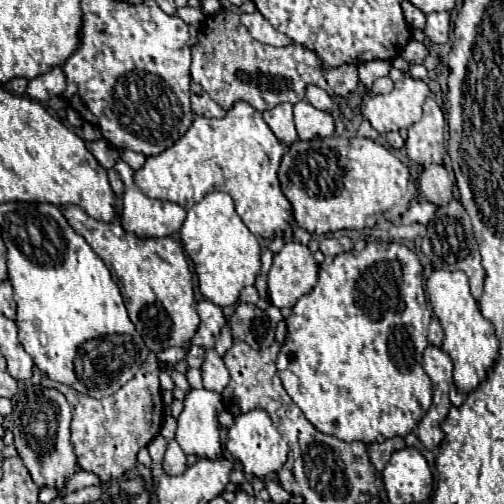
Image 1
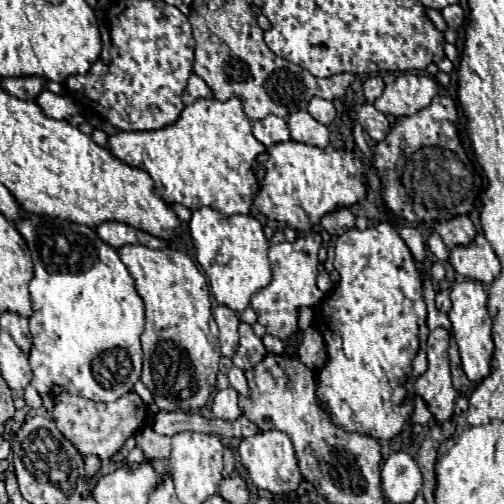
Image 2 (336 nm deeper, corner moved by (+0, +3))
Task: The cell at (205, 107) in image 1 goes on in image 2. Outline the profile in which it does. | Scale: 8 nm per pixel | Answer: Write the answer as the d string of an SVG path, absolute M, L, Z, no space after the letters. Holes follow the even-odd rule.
M192 74L190 80L188 80L188 86L186 86L184 94L182 94L182 102L192 104L198 98L212 98L212 90L206 86L206 82L200 76Z

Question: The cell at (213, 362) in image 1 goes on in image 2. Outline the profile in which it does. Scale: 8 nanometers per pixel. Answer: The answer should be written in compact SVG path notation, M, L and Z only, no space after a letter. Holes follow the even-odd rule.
M228 386L226 390L218 390L212 400L212 412L216 418L236 420L242 414L238 408L238 392L232 386Z

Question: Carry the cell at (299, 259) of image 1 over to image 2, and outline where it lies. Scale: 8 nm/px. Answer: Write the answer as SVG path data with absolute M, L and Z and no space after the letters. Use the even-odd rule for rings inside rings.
M320 234L300 236L294 242L282 242L274 244L268 250L268 258L272 264L272 280L268 286L260 288L252 300L250 306L258 314L258 322L266 326L266 332L272 336L288 336L288 332L296 332L298 322L296 314L300 306L316 306L322 300L322 292L316 286L318 276L318 251L321 247Z

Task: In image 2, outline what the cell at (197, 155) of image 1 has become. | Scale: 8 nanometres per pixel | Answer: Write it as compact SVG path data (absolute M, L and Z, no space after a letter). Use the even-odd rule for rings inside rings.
M214 98L196 100L194 104L184 108L184 112L174 124L150 132L118 132L108 138L108 148L124 164L148 172L150 178L154 180L156 194L168 204L176 202L190 210L212 206L224 216L250 212L256 192L260 188L260 180L254 170L256 158L266 152L266 146L254 138L252 124L246 118L242 110L242 102L238 98L230 98L226 102L218 102Z

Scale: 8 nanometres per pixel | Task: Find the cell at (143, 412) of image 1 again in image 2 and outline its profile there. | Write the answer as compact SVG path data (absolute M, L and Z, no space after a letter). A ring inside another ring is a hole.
M62 392L56 396L52 410L52 418L64 438L68 438L82 456L98 456L102 462L108 462L110 456L116 454L122 444L144 426L146 416L148 408L136 392L128 392L116 402L94 402Z

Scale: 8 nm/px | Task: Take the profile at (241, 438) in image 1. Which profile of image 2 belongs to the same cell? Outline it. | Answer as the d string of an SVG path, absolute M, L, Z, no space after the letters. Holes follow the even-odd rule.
M264 430L264 432L258 432L254 436L244 438L240 442L238 454L240 454L240 462L242 462L244 470L250 474L250 480L258 488L270 490L274 494L282 494L282 492L296 490L298 484L300 484L300 480L302 480L302 474L300 474L298 464L296 464L292 442L280 430Z

